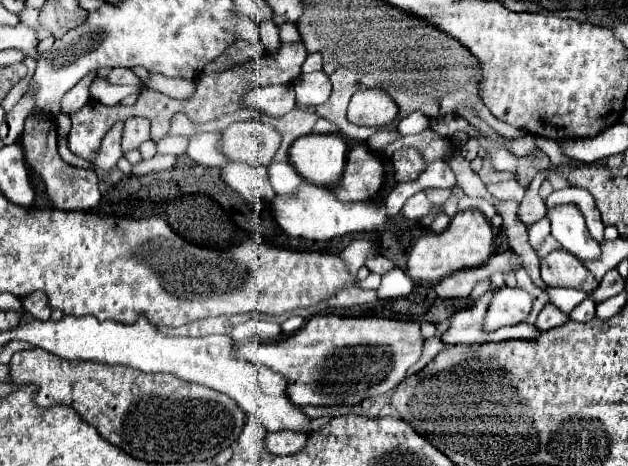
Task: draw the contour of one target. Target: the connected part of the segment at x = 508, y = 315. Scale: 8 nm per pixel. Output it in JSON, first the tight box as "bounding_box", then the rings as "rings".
{"bounding_box":[484,289,532,331],"rings":[[[498,289],[484,317],[484,331],[496,331],[504,325],[522,323],[532,309],[532,297],[522,289]]]}

